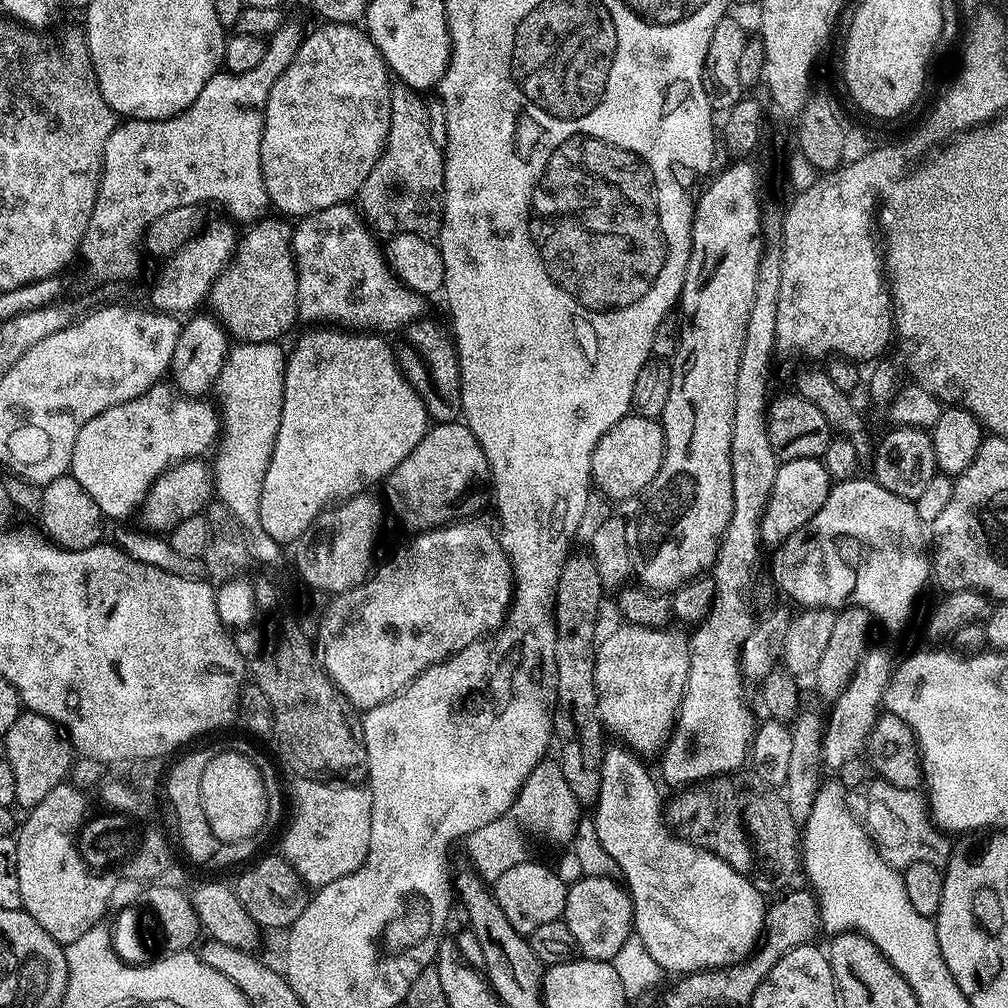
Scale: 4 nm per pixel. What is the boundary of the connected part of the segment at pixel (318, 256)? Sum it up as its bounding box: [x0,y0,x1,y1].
[292,203,425,334]

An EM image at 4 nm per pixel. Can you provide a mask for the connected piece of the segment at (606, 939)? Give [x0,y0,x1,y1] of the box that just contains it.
[562,874,634,962]

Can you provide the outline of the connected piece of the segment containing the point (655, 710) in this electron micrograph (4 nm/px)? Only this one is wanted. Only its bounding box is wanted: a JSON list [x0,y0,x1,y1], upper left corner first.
[596,622,690,754]

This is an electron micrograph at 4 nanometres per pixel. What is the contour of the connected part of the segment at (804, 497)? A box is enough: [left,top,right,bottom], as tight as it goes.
[760,458,833,546]

